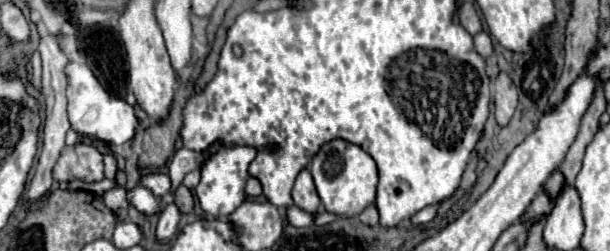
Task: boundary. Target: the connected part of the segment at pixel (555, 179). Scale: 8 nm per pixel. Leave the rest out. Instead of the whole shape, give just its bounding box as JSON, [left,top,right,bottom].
[544,172,564,198]

